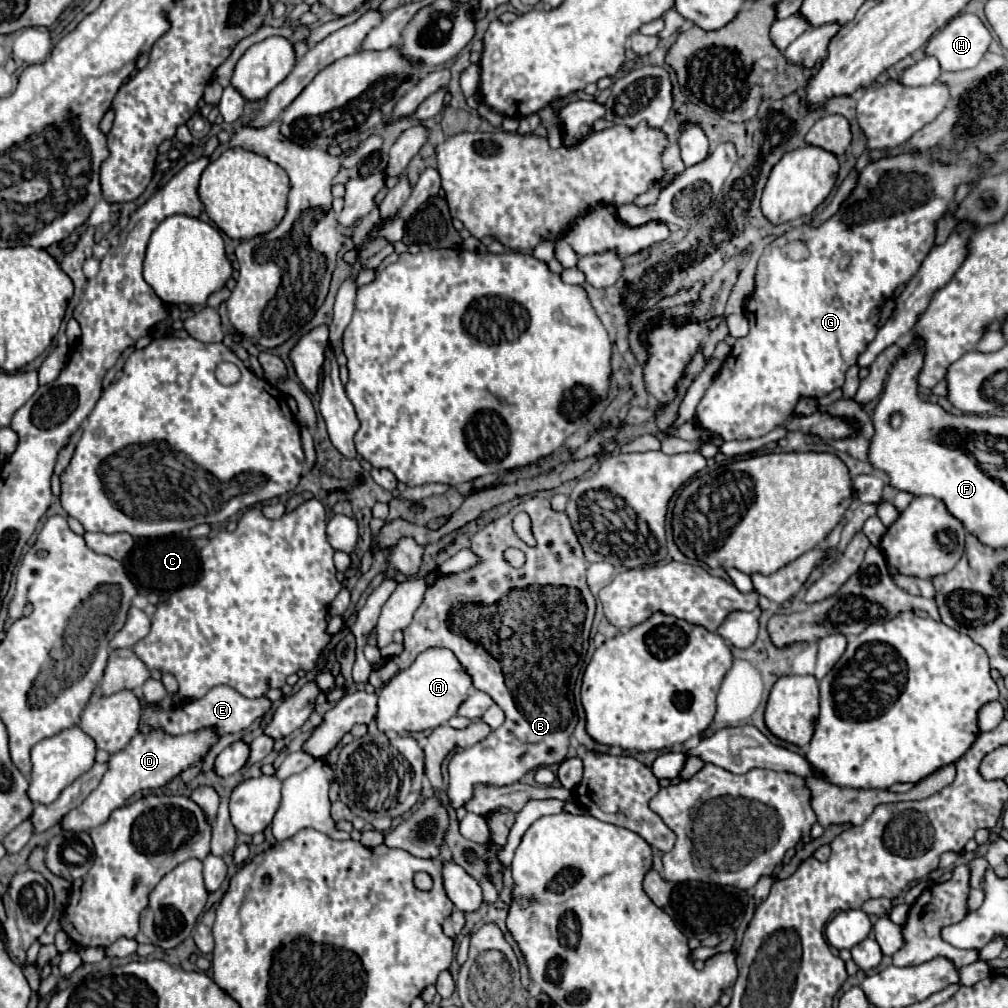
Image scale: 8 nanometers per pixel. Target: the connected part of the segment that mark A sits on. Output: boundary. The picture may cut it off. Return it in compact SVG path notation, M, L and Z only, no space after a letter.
M431 647L423 651L411 667L399 671L387 687L379 691L379 711L377 725L379 731L395 733L415 733L425 729L435 729L457 715L459 707L465 703L469 689L473 687L471 675L457 661L457 657L443 647Z

